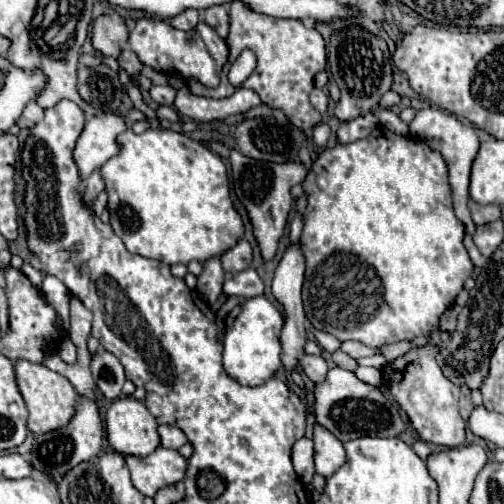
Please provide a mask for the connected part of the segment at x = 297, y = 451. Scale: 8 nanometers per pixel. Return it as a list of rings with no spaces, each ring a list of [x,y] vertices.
[[[301,438],[301,440],[295,442],[295,446],[293,446],[293,466],[295,466],[295,472],[299,474],[299,478],[305,484],[311,484],[313,474],[315,474],[315,466],[313,466],[313,440]]]

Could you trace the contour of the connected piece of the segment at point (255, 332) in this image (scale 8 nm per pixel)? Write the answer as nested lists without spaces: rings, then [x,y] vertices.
[[[255,296],[235,306],[231,314],[225,318],[225,350],[223,350],[225,372],[237,382],[247,386],[259,386],[267,382],[281,366],[279,358],[281,328],[283,328],[283,316],[265,296]]]

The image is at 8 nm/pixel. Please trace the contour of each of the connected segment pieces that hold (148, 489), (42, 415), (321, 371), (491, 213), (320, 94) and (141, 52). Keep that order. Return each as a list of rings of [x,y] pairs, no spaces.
[[[161,446],[145,458],[127,456],[125,464],[131,472],[133,486],[143,496],[155,496],[159,488],[183,480],[187,470],[187,460],[177,450]]]
[[[17,360],[15,374],[19,390],[29,408],[29,430],[33,434],[45,434],[69,424],[69,420],[73,418],[73,404],[77,400],[77,392],[65,376],[49,370],[43,364],[33,364],[27,360]]]
[[[303,354],[299,358],[299,368],[307,374],[307,378],[311,378],[311,382],[323,382],[325,374],[327,374],[327,362],[323,360],[323,356],[311,356],[311,354]]]
[[[469,202],[469,210],[471,210],[471,216],[473,216],[475,226],[489,224],[489,222],[501,218],[499,206],[481,206],[481,204],[475,204],[475,202]]]
[[[315,88],[315,90],[311,92],[311,106],[313,106],[315,110],[319,110],[321,114],[325,114],[325,112],[327,112],[327,106],[329,106],[329,96],[325,94],[325,90]]]
[[[141,18],[129,36],[129,48],[143,64],[163,72],[179,72],[185,80],[195,78],[209,88],[217,88],[221,68],[229,56],[225,39],[217,36],[217,32],[204,22],[189,32],[181,32],[165,20]]]

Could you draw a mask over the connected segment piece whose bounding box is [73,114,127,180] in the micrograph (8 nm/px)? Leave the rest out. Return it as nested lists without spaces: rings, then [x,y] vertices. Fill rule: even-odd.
[[[99,114],[85,124],[73,150],[73,160],[79,168],[81,180],[87,180],[93,170],[101,168],[119,152],[119,144],[115,138],[125,130],[125,120],[115,114]]]

